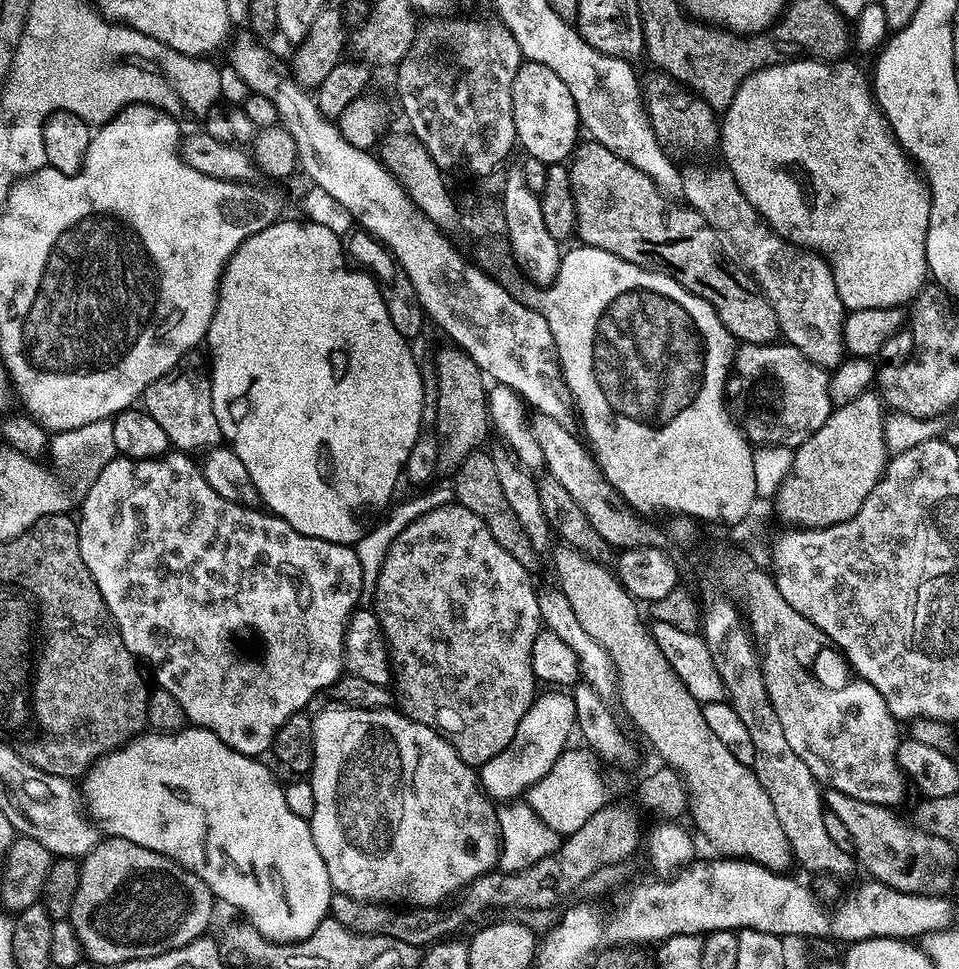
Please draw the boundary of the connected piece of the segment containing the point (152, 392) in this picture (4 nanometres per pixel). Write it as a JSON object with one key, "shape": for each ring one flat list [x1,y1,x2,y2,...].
{"shape":[[193,350,182,357,175,368,150,382,142,397,143,411,162,426,169,445,180,454,204,454,222,444,218,418,214,418,212,409,212,378,205,357,200,354]]}

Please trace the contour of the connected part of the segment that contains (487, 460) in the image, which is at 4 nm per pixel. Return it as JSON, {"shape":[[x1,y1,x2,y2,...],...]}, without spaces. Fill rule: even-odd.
{"shape":[[475,450,465,457,454,470,456,484,454,483,455,503,466,506,466,510,474,510,482,522,486,522,486,530,494,534,494,542,506,550,506,554,511,554,513,558,518,558,522,566,527,569,533,567,532,563,538,560,538,554,530,546,530,538,518,526,518,518,514,518,514,510,510,510,510,502,506,502,506,494,502,494,502,482,498,482,495,459,487,456,484,450]]}

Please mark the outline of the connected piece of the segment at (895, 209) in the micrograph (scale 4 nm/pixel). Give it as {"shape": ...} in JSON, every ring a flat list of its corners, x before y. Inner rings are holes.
{"shape":[[797,58,785,60,783,64,775,64,750,74,742,82,742,86,738,86,738,94,734,94,730,106,723,109,718,144,724,147,722,160,734,174,734,182,738,182,738,190,742,190,742,194,746,194,746,202,750,202,750,206,754,206,758,210,761,220,765,224,769,224,783,240,819,252,832,265,834,286,838,286,840,289,840,297,845,309,895,308,903,306,902,304,907,305,916,297,917,292,925,287,926,277,929,275,926,241,932,197,928,195,928,185,921,175,908,166,908,164,910,165,909,159,873,102,871,93,868,91,867,81,862,80,859,70,854,65,844,63]]}

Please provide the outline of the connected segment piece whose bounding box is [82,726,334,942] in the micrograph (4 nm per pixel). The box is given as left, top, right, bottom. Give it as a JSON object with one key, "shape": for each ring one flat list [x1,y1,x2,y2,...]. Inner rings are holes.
{"shape":[[185,726,181,732,175,734,149,731,147,734,137,736,124,747,109,752,88,769,82,780,84,783,82,800,95,821,101,825,108,824,107,831,111,835,126,838,130,842,138,842,138,846,146,846,146,850,161,852,163,856,168,856,176,864,182,865,187,872,202,878,202,882,208,884,208,889,212,891,217,901,225,900,230,907,241,908,248,915,247,921,269,940,273,942,305,940,310,934,314,934,317,926,329,915,334,889,330,882,330,874,326,874,326,862,322,862,322,854,318,854,318,846,314,846,311,823,305,817,303,820,288,805,288,796,284,793,283,786,276,781,275,774,263,764,264,762,263,759,254,756,238,754,238,750,226,746,226,742,218,738,218,734,205,728]]}

